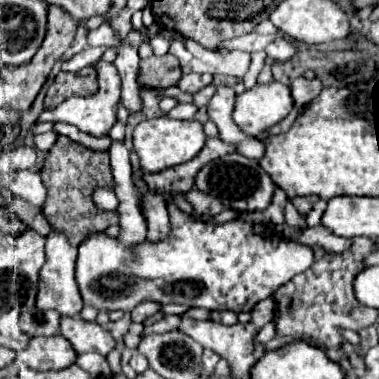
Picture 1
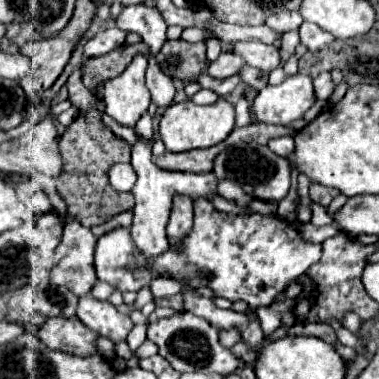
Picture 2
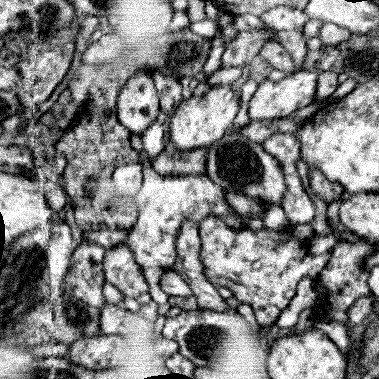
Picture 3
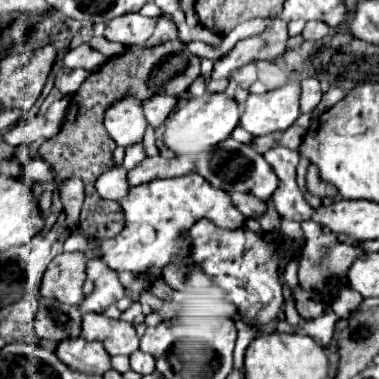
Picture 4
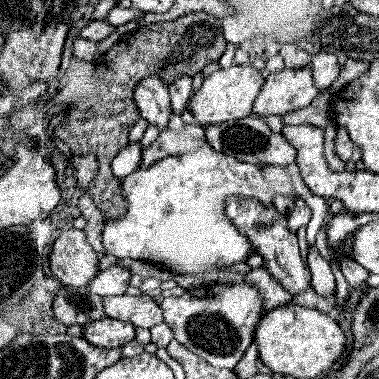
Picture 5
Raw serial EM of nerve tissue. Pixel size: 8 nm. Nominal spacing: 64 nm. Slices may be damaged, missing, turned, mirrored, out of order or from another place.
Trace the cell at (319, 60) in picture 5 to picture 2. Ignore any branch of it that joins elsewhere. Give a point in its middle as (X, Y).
(323, 83)

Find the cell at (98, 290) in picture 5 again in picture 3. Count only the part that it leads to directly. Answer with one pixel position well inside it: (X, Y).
(120, 268)

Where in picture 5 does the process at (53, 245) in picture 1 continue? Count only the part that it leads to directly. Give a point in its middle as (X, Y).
(74, 262)

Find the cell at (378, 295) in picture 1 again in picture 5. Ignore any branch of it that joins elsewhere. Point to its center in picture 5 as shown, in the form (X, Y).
(374, 248)

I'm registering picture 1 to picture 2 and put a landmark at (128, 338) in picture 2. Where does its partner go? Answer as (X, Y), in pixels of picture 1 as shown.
(116, 357)

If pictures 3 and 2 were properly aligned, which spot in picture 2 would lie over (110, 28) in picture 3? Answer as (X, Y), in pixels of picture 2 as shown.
(107, 24)

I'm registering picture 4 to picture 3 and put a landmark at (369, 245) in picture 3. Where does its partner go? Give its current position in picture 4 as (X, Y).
(354, 242)

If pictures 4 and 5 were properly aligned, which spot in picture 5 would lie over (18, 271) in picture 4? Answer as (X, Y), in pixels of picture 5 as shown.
(26, 243)

